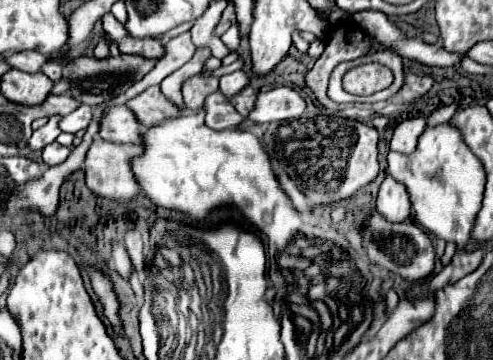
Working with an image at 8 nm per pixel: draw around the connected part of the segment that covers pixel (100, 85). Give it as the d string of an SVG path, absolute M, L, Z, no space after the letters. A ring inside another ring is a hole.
M119 55L119 57L107 57L103 61L97 61L95 57L79 57L71 65L65 67L65 77L55 83L53 93L59 95L71 95L79 99L85 105L99 105L109 99L113 99L119 93L125 93L135 81L139 81L143 75L147 75L153 69L155 61L149 61L139 55Z

